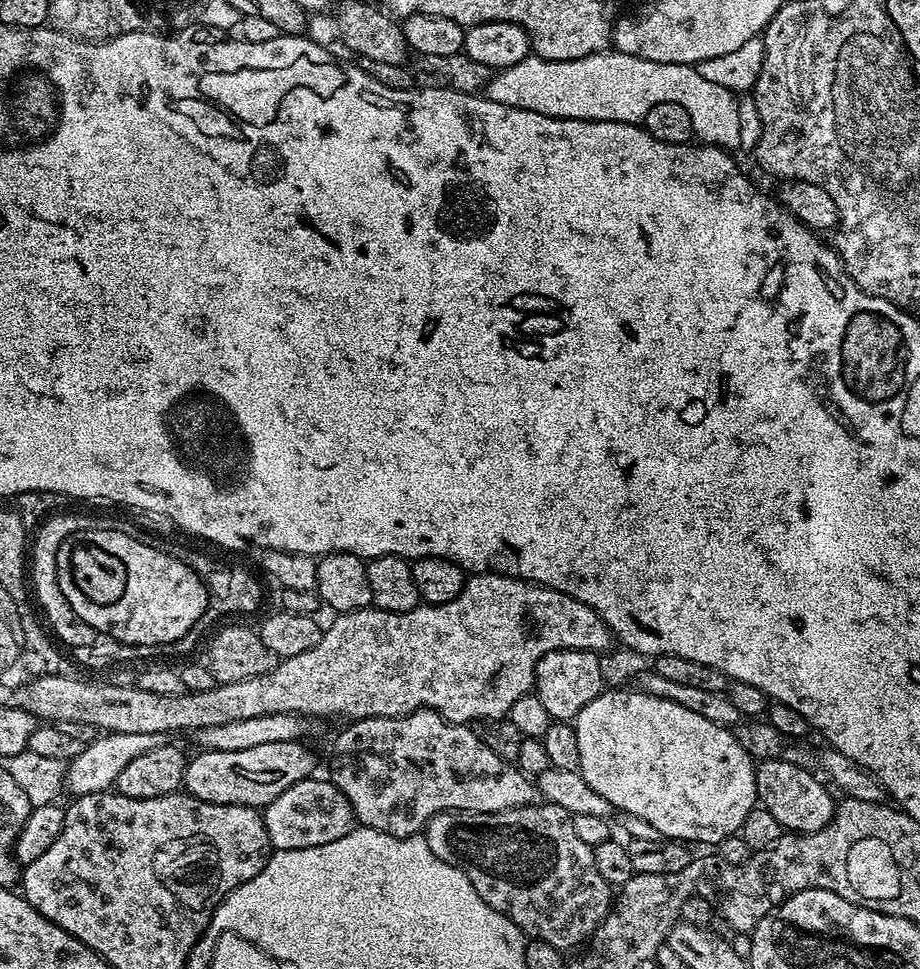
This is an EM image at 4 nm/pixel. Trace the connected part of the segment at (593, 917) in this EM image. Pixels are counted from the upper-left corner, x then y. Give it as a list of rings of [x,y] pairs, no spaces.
[[[533,802],[501,812],[439,812],[424,825],[422,835],[438,858],[448,864],[463,865],[465,874],[470,878],[470,886],[478,890],[482,902],[503,916],[509,916],[531,939],[550,942],[550,946],[555,948],[564,950],[567,944],[583,945],[614,903],[613,889],[594,866],[593,845],[582,842],[582,838],[574,834],[572,816],[562,810],[562,806]]]

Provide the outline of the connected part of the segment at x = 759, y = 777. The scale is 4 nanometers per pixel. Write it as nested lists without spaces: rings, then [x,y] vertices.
[[[761,760],[756,764],[756,799],[766,810],[770,810],[770,814],[774,814],[774,818],[778,818],[781,829],[789,833],[799,834],[822,830],[822,826],[826,826],[832,815],[836,813],[837,801],[832,800],[831,794],[828,793],[829,785],[819,775],[816,775],[817,777],[812,775],[816,774],[807,768],[799,768],[781,760]]]

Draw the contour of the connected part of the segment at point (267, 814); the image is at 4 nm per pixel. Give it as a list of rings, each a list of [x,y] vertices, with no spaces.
[[[309,778],[290,786],[290,790],[278,794],[278,798],[274,798],[274,802],[270,802],[263,809],[268,843],[275,851],[322,846],[352,831],[354,817],[346,794],[342,794],[342,790],[338,790],[338,786],[334,786],[331,779],[316,779]]]

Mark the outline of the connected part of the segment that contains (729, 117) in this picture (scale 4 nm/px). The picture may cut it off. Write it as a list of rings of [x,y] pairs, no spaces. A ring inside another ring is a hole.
[[[615,50],[596,52],[592,56],[577,60],[543,60],[541,56],[529,54],[525,60],[514,66],[499,69],[482,92],[494,102],[502,102],[506,106],[514,106],[538,114],[557,116],[569,122],[613,120],[623,124],[640,124],[650,110],[650,106],[658,106],[658,102],[678,102],[678,106],[682,106],[686,109],[686,114],[690,114],[692,130],[697,141],[725,150],[739,149],[742,142],[738,118],[740,100],[737,93],[726,90],[726,86],[717,86],[715,82],[702,78],[702,74],[698,74],[696,67],[690,64],[650,62]]]

